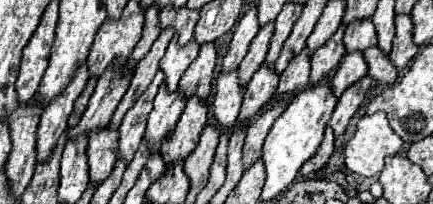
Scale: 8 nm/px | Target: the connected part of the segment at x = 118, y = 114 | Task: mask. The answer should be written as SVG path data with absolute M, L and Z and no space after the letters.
M164 28L164 30L160 32L160 36L156 38L156 42L152 44L150 52L136 64L132 84L130 84L128 92L124 94L124 98L120 100L116 112L114 112L112 120L110 120L110 128L118 128L118 126L120 126L120 120L124 118L124 114L132 108L132 104L136 102L136 98L138 98L138 96L144 92L144 88L148 88L148 84L152 82L152 78L154 78L154 74L156 74L156 70L158 70L158 64L160 64L164 52L166 52L166 46L168 46L172 34L174 34L172 28Z

